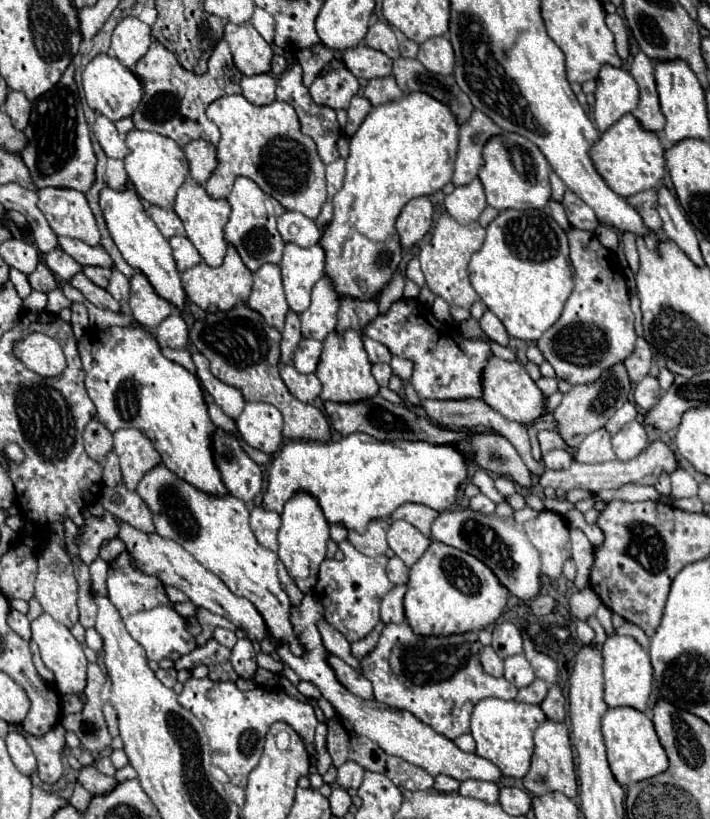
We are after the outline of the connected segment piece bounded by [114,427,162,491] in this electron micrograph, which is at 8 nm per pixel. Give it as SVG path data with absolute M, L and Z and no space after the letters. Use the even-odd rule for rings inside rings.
M132 427L114 433L114 453L120 459L124 485L130 491L136 489L136 485L148 471L162 463L152 443L148 443L148 437Z

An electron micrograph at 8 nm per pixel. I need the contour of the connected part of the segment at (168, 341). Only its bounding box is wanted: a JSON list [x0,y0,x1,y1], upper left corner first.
[154,313,188,349]

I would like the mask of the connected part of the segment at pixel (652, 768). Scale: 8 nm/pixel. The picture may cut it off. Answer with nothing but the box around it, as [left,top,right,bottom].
[602,707,668,787]

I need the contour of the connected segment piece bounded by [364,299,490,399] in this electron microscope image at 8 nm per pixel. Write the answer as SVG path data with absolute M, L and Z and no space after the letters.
M402 299L390 307L386 315L378 315L364 331L366 337L384 343L392 355L396 357L406 357L414 361L414 373L410 377L412 387L416 389L420 399L464 399L464 397L482 397L482 385L480 385L480 375L482 369L490 357L490 347L486 341L480 339L464 339L456 329L450 325L438 323L436 317L432 315L430 307L422 305L420 301L410 301Z

